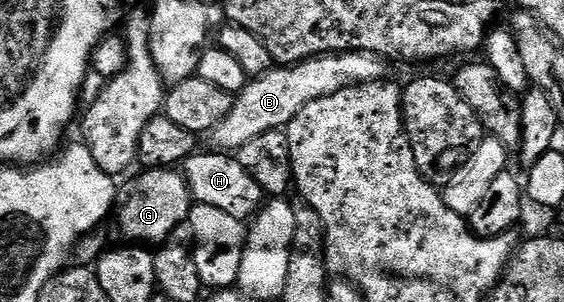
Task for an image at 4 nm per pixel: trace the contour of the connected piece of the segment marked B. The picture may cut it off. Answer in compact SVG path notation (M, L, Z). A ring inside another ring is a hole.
M331 53L312 57L298 65L274 67L262 77L254 77L242 93L236 94L231 111L208 134L212 148L217 151L236 151L243 143L251 143L259 135L272 129L285 129L307 103L343 91L352 85L365 85L368 81L382 80L386 75L386 62L373 53Z

